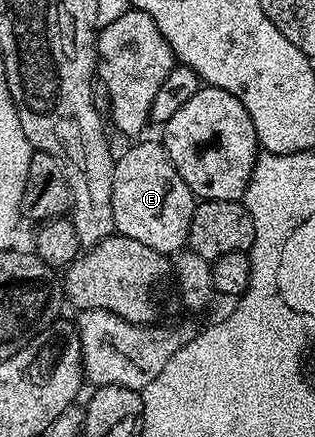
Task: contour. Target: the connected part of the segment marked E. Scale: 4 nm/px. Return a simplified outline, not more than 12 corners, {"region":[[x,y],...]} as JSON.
{"region":[[158,141],[118,155],[118,233],[174,256],[195,194]]}

